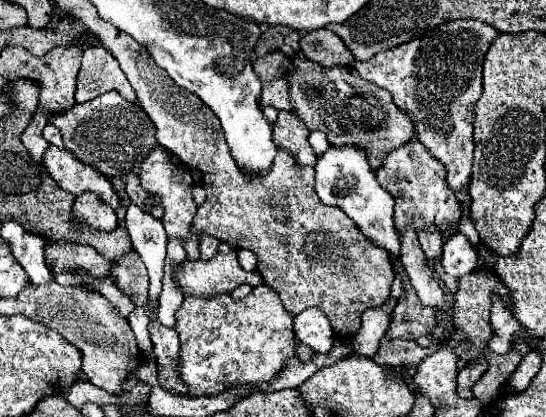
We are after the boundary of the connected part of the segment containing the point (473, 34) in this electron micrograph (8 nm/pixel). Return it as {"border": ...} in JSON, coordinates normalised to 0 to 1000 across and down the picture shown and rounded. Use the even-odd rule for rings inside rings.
{"border":[[[822,50],[771,89],[760,89],[738,108],[727,108],[712,122],[683,132],[676,146],[650,146],[647,161],[658,170],[658,180],[694,209],[705,209],[716,228],[723,252],[742,266],[756,300],[760,300],[760,329],[778,343],[782,357],[789,357],[789,372],[797,372],[815,400],[819,400],[819,448],[826,458],[844,458],[852,444],[859,444],[863,424],[863,362],[866,362],[866,285],[870,285],[870,247],[881,233],[881,161],[888,141],[888,122],[896,118],[899,98],[914,84],[903,74],[899,60],[885,50]]]}

